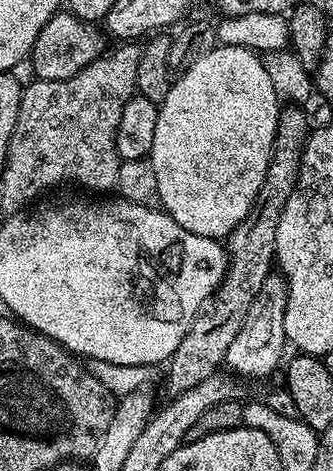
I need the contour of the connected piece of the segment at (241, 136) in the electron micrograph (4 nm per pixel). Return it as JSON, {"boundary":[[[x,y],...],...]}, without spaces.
{"boundary":[[[217,44],[210,52],[198,56],[198,60],[194,60],[194,64],[190,64],[187,70],[173,81],[170,92],[166,92],[166,100],[159,103],[158,106],[158,125],[154,128],[154,144],[150,160],[154,164],[154,176],[158,180],[156,189],[158,202],[164,213],[169,214],[179,226],[186,228],[186,232],[194,232],[198,236],[217,240],[227,239],[228,235],[232,233],[232,229],[238,224],[242,224],[242,220],[246,220],[246,216],[252,211],[252,205],[258,196],[259,189],[262,188],[267,168],[270,167],[281,109],[282,99],[276,94],[274,84],[270,82],[270,75],[264,67],[264,59],[259,53],[246,47]]]}

